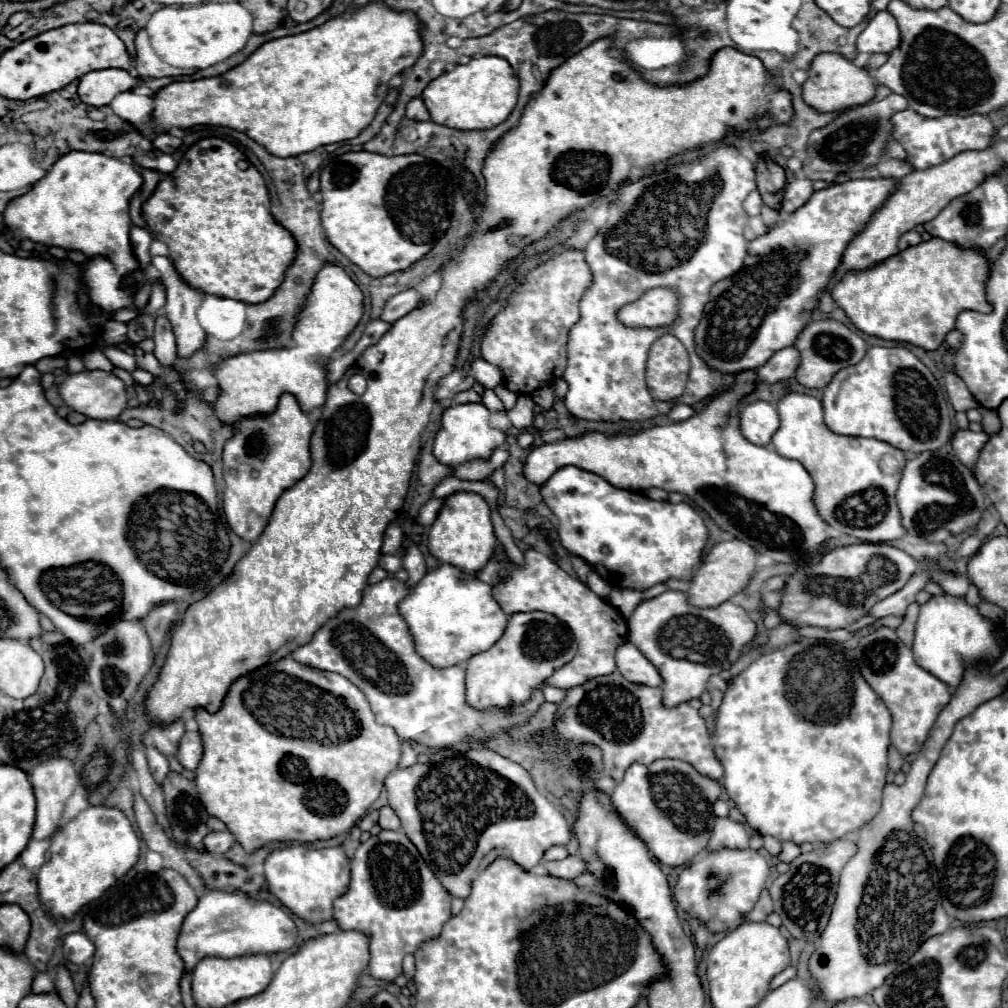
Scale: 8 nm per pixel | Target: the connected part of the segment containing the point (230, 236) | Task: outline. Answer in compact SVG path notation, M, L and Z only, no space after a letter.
M218 136L202 138L184 152L178 168L166 174L158 182L154 194L146 200L142 216L154 236L170 248L170 258L180 276L206 294L234 298L248 304L264 302L282 284L284 272L288 264L292 264L292 256L296 256L292 234L270 214L270 198L262 174L246 162L242 150Z

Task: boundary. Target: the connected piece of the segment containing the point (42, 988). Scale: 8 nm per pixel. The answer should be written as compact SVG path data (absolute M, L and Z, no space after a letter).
M40 972L40 974L36 974L36 978L34 978L32 992L36 994L36 992L58 992L58 990L56 990L54 980L52 980L46 972Z

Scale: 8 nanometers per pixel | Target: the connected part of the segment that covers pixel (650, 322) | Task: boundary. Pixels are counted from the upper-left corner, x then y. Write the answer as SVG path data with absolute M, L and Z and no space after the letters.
M650 288L638 300L616 312L628 328L666 328L678 318L678 294L670 288Z

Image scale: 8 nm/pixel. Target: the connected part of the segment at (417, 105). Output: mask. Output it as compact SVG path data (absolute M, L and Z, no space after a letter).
M414 98L414 100L408 102L406 118L410 118L410 120L428 120L428 118L430 118L430 112L428 112L428 108L424 106L422 98Z

